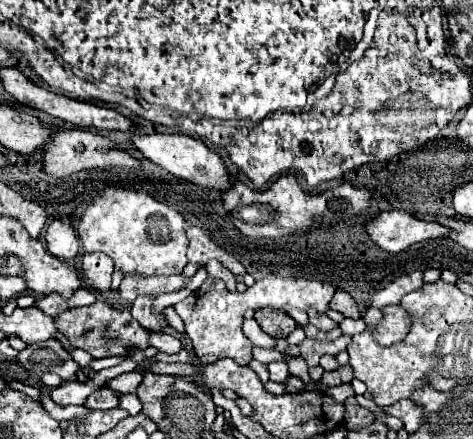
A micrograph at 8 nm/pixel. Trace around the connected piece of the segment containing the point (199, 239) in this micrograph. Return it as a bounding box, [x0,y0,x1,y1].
[183,228,245,278]

